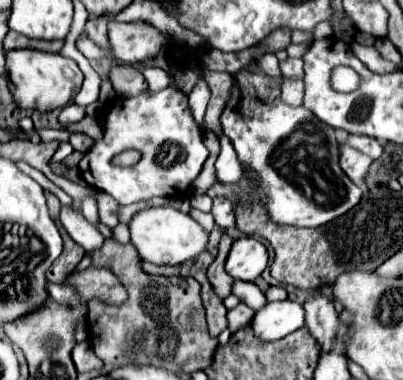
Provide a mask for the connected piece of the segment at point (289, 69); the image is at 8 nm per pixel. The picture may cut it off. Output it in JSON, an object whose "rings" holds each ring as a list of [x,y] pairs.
{"rings":[[[288,57],[286,61],[280,63],[280,71],[282,71],[282,77],[284,79],[302,79],[304,71],[302,71],[302,59],[292,59]]]}

